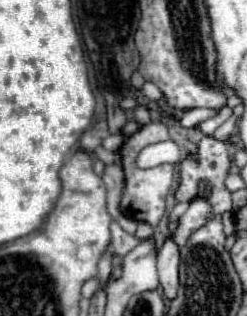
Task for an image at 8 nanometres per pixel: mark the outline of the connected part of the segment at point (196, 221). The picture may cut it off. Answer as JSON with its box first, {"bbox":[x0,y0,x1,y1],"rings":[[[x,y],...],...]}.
{"bbox":[176,200,214,246],"rings":[[[194,200],[190,208],[180,216],[180,226],[176,230],[176,242],[184,246],[190,240],[192,232],[202,228],[208,220],[212,220],[212,216],[214,216],[212,208],[204,200]]]}

